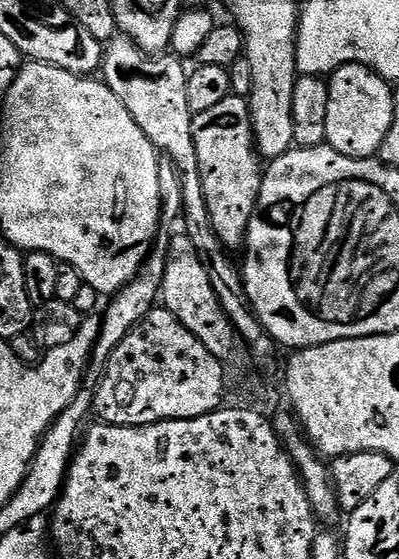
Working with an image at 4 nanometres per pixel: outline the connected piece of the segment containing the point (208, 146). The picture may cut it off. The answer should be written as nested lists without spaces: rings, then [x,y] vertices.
[[[231,93],[213,109],[194,116],[192,133],[196,157],[200,161],[204,201],[208,201],[208,213],[212,217],[212,229],[216,231],[216,237],[223,247],[241,248],[246,242],[250,218],[258,206],[264,174],[264,163],[254,142],[249,102],[243,96]]]

